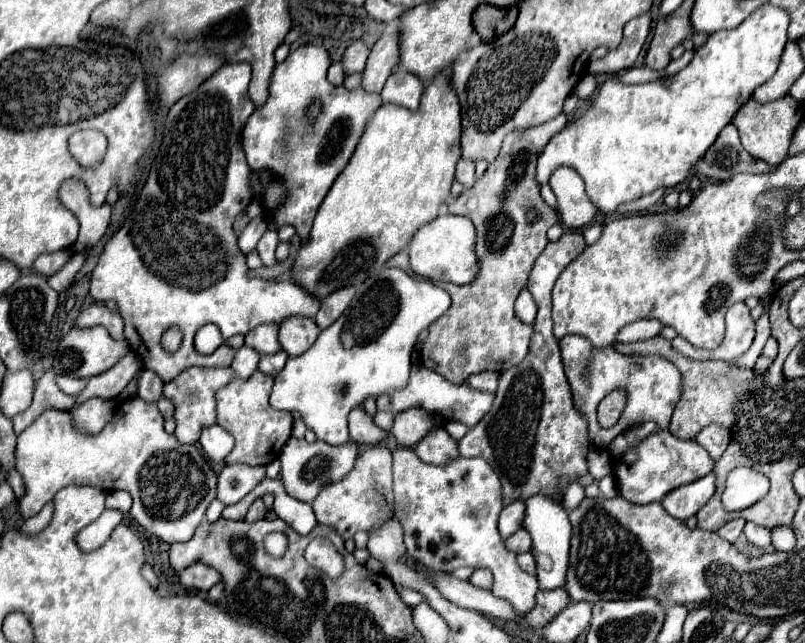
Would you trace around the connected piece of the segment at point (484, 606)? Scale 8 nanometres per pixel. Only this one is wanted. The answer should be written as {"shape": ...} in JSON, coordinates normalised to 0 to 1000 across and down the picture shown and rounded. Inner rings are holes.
{"shape":[[[538,890],[538,908],[540,914],[563,939],[570,939],[573,946],[593,949],[602,958],[635,964],[635,967],[652,967],[652,961],[640,961],[640,949],[635,949],[632,936],[625,936],[622,930],[615,930],[607,918],[598,918],[593,911],[585,911],[585,905],[570,902],[560,893]]]}

